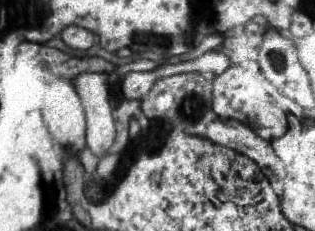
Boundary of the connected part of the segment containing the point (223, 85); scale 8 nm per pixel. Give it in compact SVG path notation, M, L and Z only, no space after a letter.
M231 66L213 80L213 110L219 118L239 120L255 130L259 128L259 136L265 140L279 138L287 132L285 112L273 102L259 82L253 82L253 76L241 66Z

